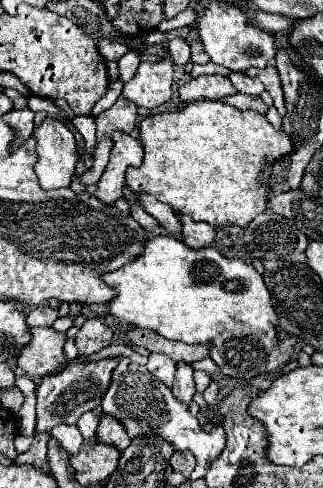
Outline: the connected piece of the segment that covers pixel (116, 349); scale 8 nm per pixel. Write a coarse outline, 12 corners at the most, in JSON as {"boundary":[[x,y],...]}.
{"boundary":[[112,344],[79,360],[101,360],[122,355],[141,366],[147,357],[122,344]]}

